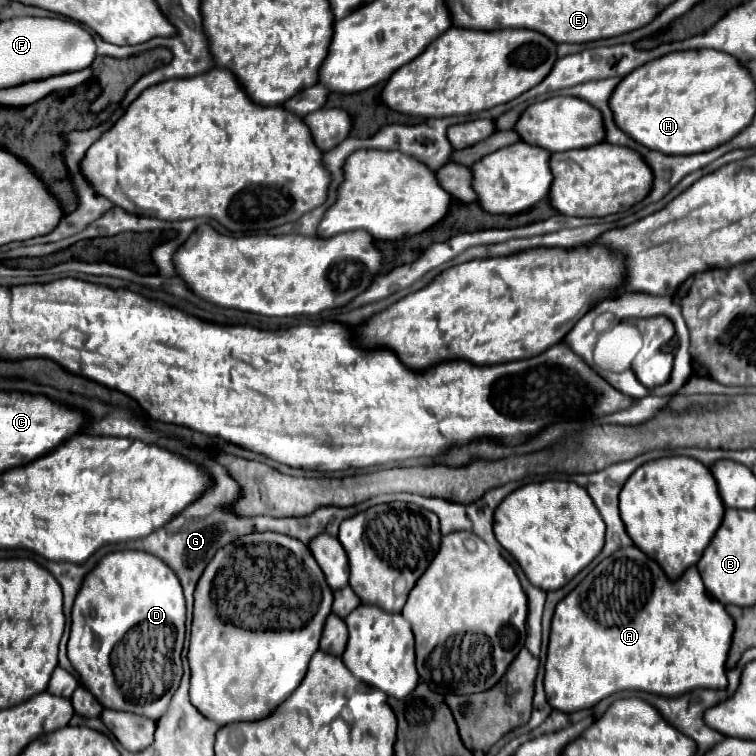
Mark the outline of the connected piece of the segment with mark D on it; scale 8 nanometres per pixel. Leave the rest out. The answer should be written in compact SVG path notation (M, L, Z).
M132 549L108 553L90 575L86 575L72 609L68 659L80 675L82 685L94 693L104 707L146 715L158 721L166 713L182 677L180 653L184 645L184 613L182 585L162 559Z

